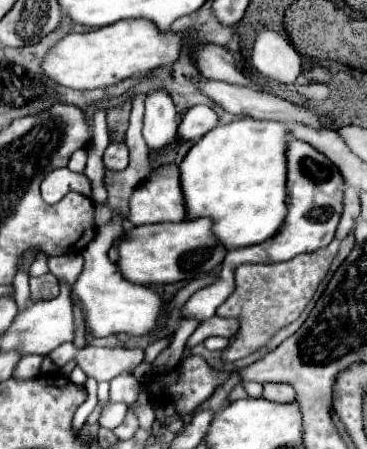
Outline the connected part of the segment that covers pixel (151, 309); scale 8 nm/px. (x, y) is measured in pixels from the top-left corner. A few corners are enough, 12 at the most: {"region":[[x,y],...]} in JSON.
{"region":[[118,213],[84,249],[72,287],[94,337],[150,333],[164,303],[110,263]]}

